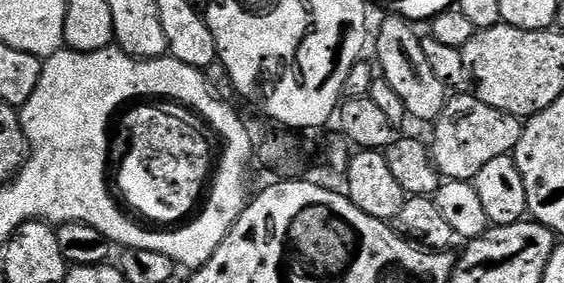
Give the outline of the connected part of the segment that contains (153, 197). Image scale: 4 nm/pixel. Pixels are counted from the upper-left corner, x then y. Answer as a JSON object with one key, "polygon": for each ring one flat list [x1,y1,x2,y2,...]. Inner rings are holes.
{"polygon":[[151,103,140,105,143,106,133,110,123,121,124,127,131,132,131,146,128,147,127,154,119,165,119,189,123,192,124,199,141,216,148,217,151,221,182,222,200,204,205,186,212,176,211,145,185,118,178,117,175,113,166,113,163,109,154,109,151,106,154,104]]}

